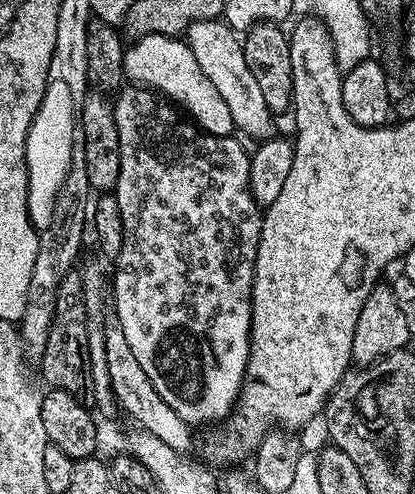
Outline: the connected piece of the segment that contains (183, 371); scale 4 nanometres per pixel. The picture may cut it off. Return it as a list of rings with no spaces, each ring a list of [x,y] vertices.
[[[138,85],[124,86],[113,99],[117,137],[121,137],[121,173],[117,177],[113,193],[117,197],[123,222],[123,244],[117,260],[119,268],[116,269],[115,275],[113,271],[113,311],[115,307],[114,318],[125,333],[125,341],[129,341],[129,349],[133,349],[141,369],[145,369],[145,377],[153,381],[153,389],[161,393],[165,405],[169,405],[169,409],[173,409],[177,417],[181,417],[181,421],[188,423],[192,429],[199,429],[202,423],[219,425],[230,416],[235,410],[243,379],[247,375],[247,362],[251,352],[251,290],[263,211],[249,189],[251,156],[248,148],[243,148],[235,137],[209,135],[198,130],[186,131],[185,128],[179,127],[177,116],[170,115],[167,111],[155,111],[159,107],[158,101],[160,102],[156,92]]]

